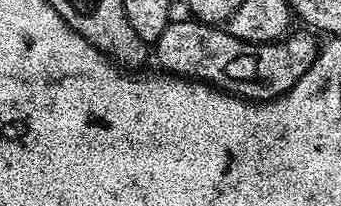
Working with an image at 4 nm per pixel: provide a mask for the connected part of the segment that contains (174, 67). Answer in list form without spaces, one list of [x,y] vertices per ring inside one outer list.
[[[197,19],[189,20],[171,20],[170,25],[164,27],[164,35],[153,42],[153,56],[154,53],[158,56],[157,68],[176,77],[202,81],[231,97],[257,102],[283,97],[318,58],[320,45],[314,42],[315,34],[310,31],[294,31],[281,41],[265,41],[257,45],[236,39],[217,25],[207,25]]]

